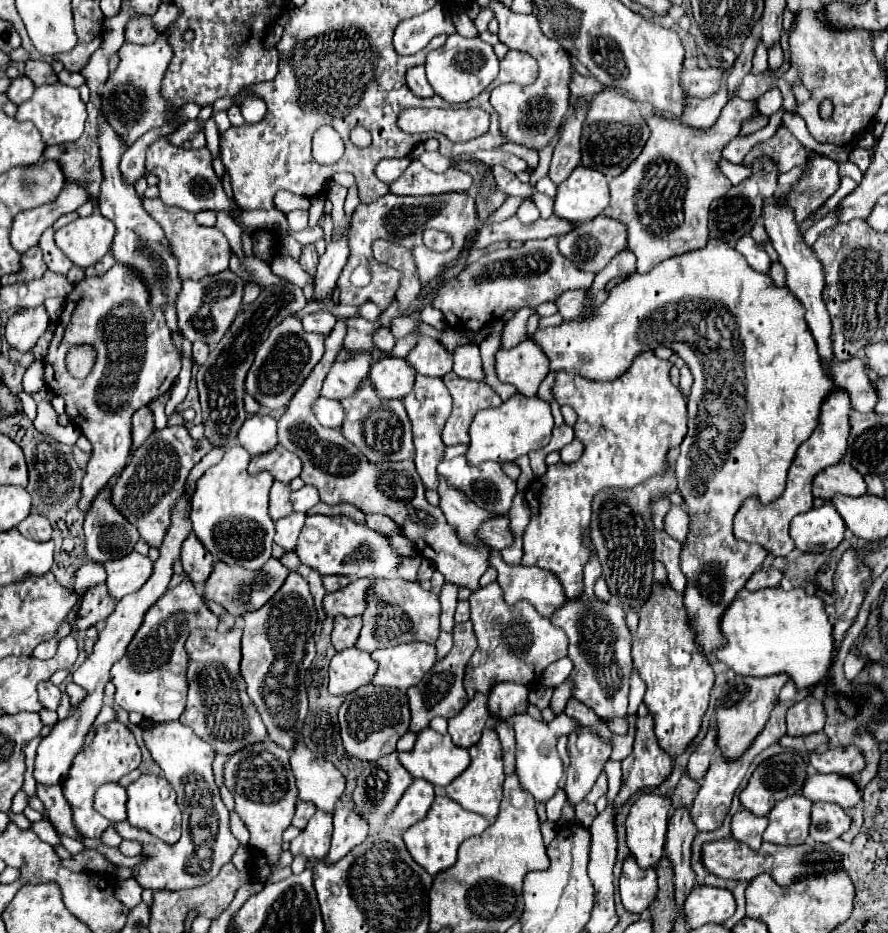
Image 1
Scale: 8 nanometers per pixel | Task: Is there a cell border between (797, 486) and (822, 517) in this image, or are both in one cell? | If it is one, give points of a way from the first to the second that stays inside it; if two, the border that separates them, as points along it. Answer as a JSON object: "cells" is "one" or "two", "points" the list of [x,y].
{"cells":"two","points":[[795,547],[794,540],[792,540],[792,537],[789,533],[791,521],[798,514],[808,512],[808,510],[811,510],[813,507]]}

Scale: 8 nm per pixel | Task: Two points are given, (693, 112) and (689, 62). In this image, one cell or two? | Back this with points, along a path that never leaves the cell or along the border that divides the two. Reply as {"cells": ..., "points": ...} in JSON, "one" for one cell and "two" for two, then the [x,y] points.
{"cells":"two","points":[[685,97],[708,98],[708,96],[712,96],[712,94],[718,92],[718,90],[721,88],[721,81],[723,80],[724,69]]}

